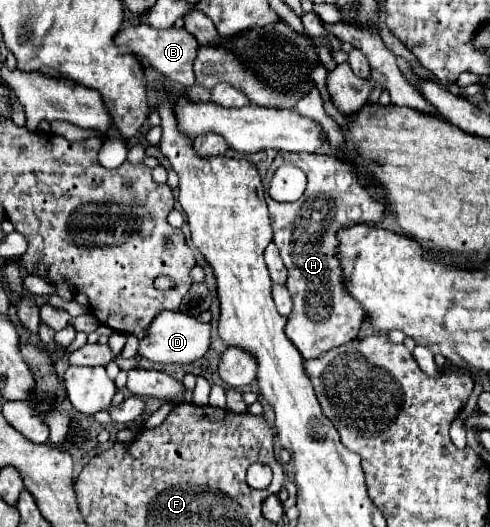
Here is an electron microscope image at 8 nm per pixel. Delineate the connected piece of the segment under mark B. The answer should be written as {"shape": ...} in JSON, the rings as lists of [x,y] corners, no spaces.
{"shape":[[[142,23],[142,25],[126,27],[124,31],[120,31],[116,35],[116,43],[130,47],[130,51],[134,55],[146,57],[150,61],[150,65],[160,75],[164,75],[166,79],[176,81],[176,83],[186,85],[186,87],[190,87],[190,85],[196,83],[192,65],[194,65],[194,59],[196,59],[196,53],[198,53],[198,41],[186,29],[176,29],[176,27],[170,27],[170,29],[152,29],[150,25]]]}

